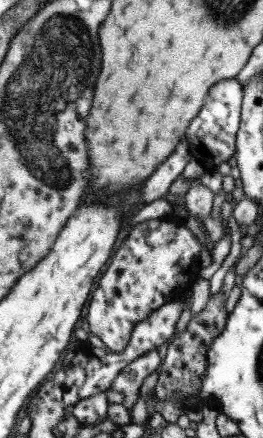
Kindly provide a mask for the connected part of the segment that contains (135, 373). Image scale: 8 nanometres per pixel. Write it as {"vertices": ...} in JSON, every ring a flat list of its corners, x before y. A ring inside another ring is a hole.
{"vertices":[[151,349,140,354,135,360,126,364,115,375,115,378,112,378,109,389,123,395,122,406,128,413,131,412,131,408,140,397,139,386,141,386,141,382,160,365,161,351]]}

